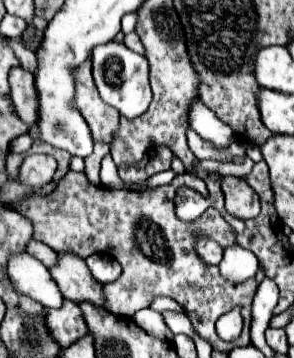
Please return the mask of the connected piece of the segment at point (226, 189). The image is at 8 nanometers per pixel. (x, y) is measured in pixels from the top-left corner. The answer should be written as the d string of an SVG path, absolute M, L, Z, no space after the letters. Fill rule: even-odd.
M224 176L222 192L226 196L226 210L232 216L248 220L248 218L256 218L260 214L260 198L254 192L254 188L250 188L246 184L246 180L234 178L234 176Z

